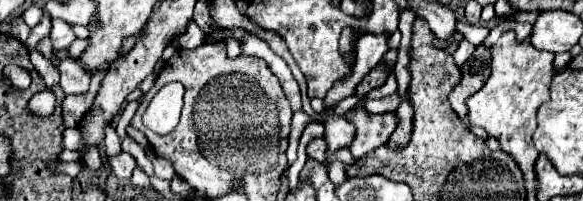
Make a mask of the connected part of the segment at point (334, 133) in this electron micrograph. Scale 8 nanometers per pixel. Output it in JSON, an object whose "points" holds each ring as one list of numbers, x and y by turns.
{"points":[[327,116,325,120,325,140,328,149,335,152,341,146,349,146,355,134,353,124,347,122,345,116]]}

